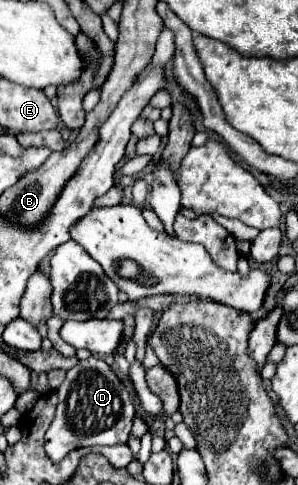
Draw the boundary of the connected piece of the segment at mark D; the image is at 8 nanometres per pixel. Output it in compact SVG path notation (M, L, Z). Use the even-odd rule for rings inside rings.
M90 357L72 367L60 385L58 407L52 427L46 431L46 453L52 461L62 461L72 449L86 445L124 445L134 421L134 401L128 387L98 357Z

